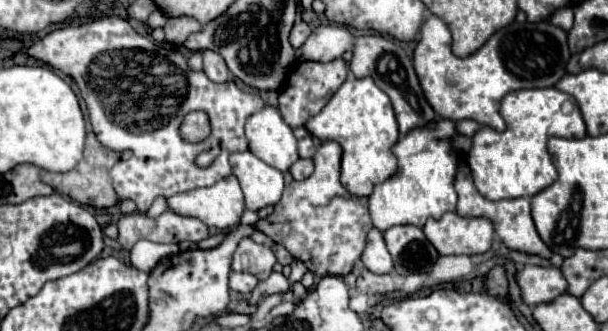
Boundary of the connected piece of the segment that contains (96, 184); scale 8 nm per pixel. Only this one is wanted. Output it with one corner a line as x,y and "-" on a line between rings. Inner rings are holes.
88,132
86,150
84,150
82,162
80,162
74,170
66,172
66,174
42,172
42,182
44,182
44,184
50,184
56,192
70,196
70,198
76,200
78,204
92,206
92,208
110,208
110,206
116,206
116,204
118,204
114,186
112,186
112,180
110,180
110,170
112,170
112,166
114,166
120,158
122,158
122,154
104,148
104,146
96,140
96,136
94,136
92,132

